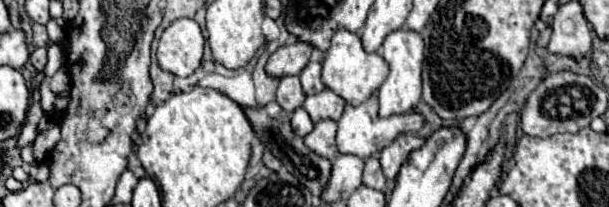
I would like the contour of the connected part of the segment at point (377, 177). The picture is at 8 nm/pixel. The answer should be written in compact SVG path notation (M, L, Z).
M376 157L366 159L366 167L364 167L364 185L374 187L378 191L382 191L386 187L386 177L382 173L382 167L378 163Z

